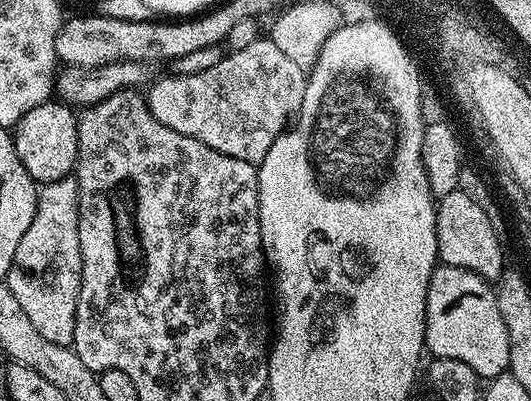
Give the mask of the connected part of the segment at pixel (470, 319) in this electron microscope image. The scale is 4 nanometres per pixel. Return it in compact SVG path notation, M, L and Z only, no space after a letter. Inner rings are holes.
M439 263L430 275L430 285L426 291L426 343L424 345L431 357L443 360L452 358L460 362L468 362L472 370L480 378L493 378L503 375L509 369L509 338L504 319L497 306L495 289L491 281L480 274L472 274L472 270L464 270L460 266Z

